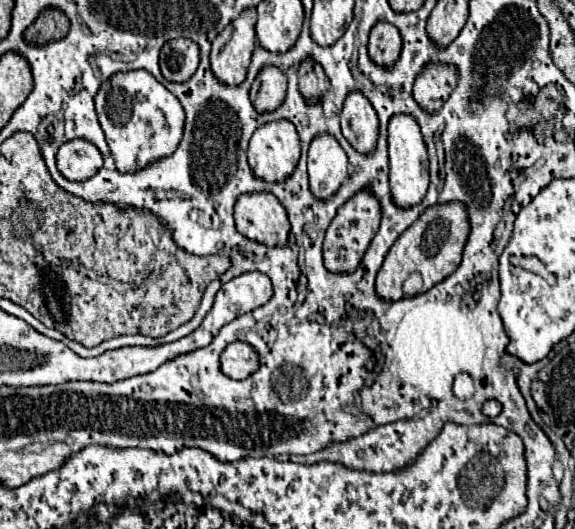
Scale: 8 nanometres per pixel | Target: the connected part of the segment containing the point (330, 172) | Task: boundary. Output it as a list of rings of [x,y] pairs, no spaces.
[[[329,133],[313,137],[309,145],[309,183],[315,197],[329,199],[349,177],[349,161]]]

